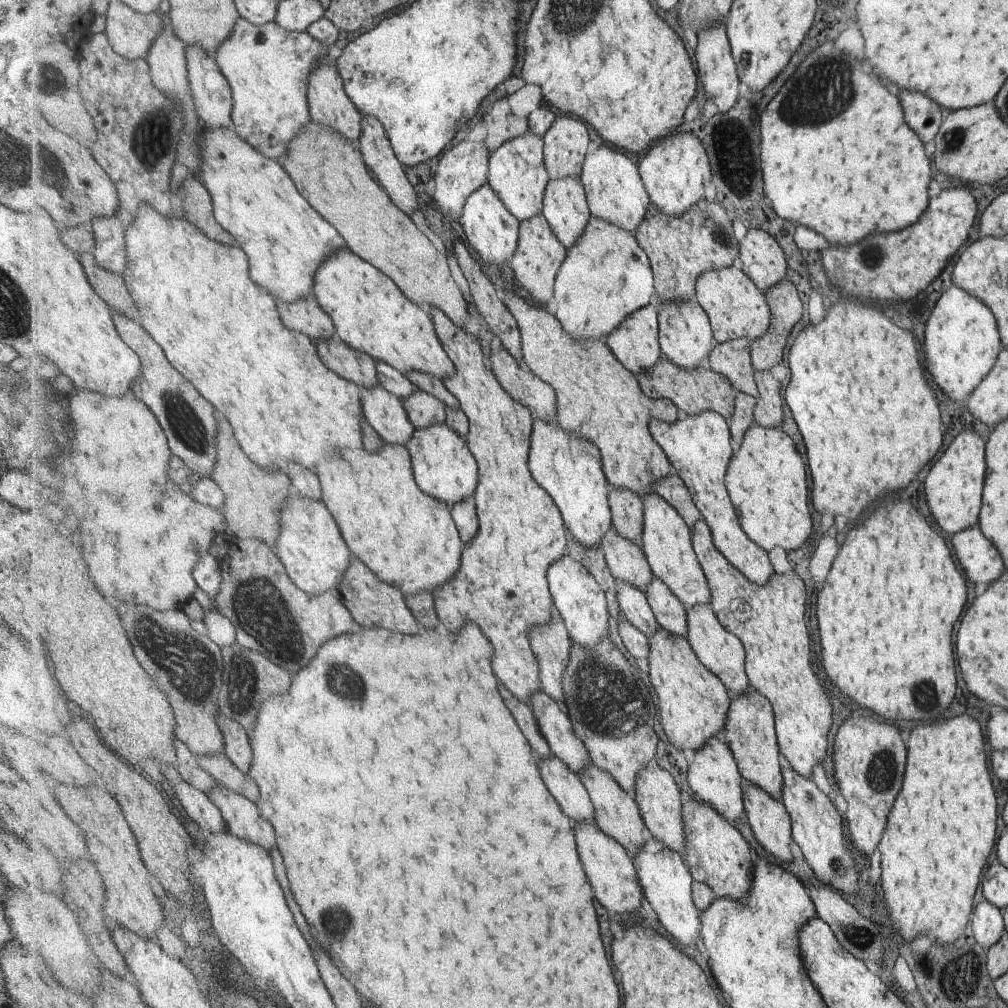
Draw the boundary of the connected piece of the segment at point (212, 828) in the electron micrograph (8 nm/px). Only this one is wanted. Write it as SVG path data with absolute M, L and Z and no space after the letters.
M181 780L175 786L175 793L185 810L184 814L189 816L204 833L217 834L227 830L221 810L208 793L195 788L185 780Z

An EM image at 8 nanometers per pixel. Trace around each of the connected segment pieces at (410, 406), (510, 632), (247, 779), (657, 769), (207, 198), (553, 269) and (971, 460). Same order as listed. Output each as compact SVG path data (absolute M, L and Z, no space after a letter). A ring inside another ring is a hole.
M417 388L411 396L404 398L403 401L409 418L412 420L416 429L424 429L432 424L443 424L447 420L448 407L446 404L442 400L439 400L436 396L429 394L427 391L422 391Z
M434 307L428 311L436 324L445 352L448 352L456 366L456 373L444 379L444 383L461 401L462 409L470 420L466 441L476 456L480 469L475 494L480 529L477 536L464 548L460 570L433 593L435 610L440 622L453 633L459 633L466 622L477 623L494 644L492 666L500 682L511 689L519 700L531 702L532 696L543 687L539 660L532 647L531 630L552 620L555 604L548 581L548 570L553 562L564 555L562 552L565 550L568 528L565 528L564 516L556 500L535 480L530 469L534 422L532 410L525 404L525 400L520 401L501 384L492 368L489 370L485 366L483 350L477 341L479 336L473 340L469 329L461 328L440 308Z
M225 752L219 755L203 755L200 758L202 767L213 775L217 782L225 785L228 790L235 791L250 798L254 803L259 800L259 785L251 776L242 773L231 762Z
M651 764L637 775L634 798L640 806L641 816L648 831L661 839L668 847L682 854L686 860L688 855L688 838L684 826L684 803L686 801L682 788L675 782L673 774L657 764Z
M193 177L191 180L185 182L185 186L189 186L189 192L183 190L185 195L185 210L187 210L187 218L189 222L196 224L209 238L226 245L238 245L237 239L217 222L214 215L213 199L209 189L201 182L195 181Z
M544 213L523 221L520 226L520 242L510 266L514 273L515 284L524 288L534 300L549 302L555 297L556 280L567 256L568 249L559 240Z
M961 432L947 442L941 456L936 457L924 473L925 504L945 534L954 535L978 522L977 514L980 514L979 506L982 503L981 486L984 486L983 472L986 472L983 468L986 468L983 442L973 432Z

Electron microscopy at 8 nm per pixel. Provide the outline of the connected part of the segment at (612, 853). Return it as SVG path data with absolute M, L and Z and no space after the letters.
M577 822L577 844L581 853L581 860L585 872L588 874L590 883L597 892L600 904L612 914L623 918L623 914L632 914L641 909L641 900L644 896L644 888L641 886L640 878L635 862L628 849L615 838L603 832L597 824L589 822Z

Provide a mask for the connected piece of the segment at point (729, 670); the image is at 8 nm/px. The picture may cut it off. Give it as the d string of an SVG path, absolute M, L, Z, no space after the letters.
M712 603L688 607L687 611L687 637L701 662L720 677L732 697L745 692L751 684L749 675L746 672L746 650L743 641L728 628L725 628L724 624L721 624L720 617L714 611Z

